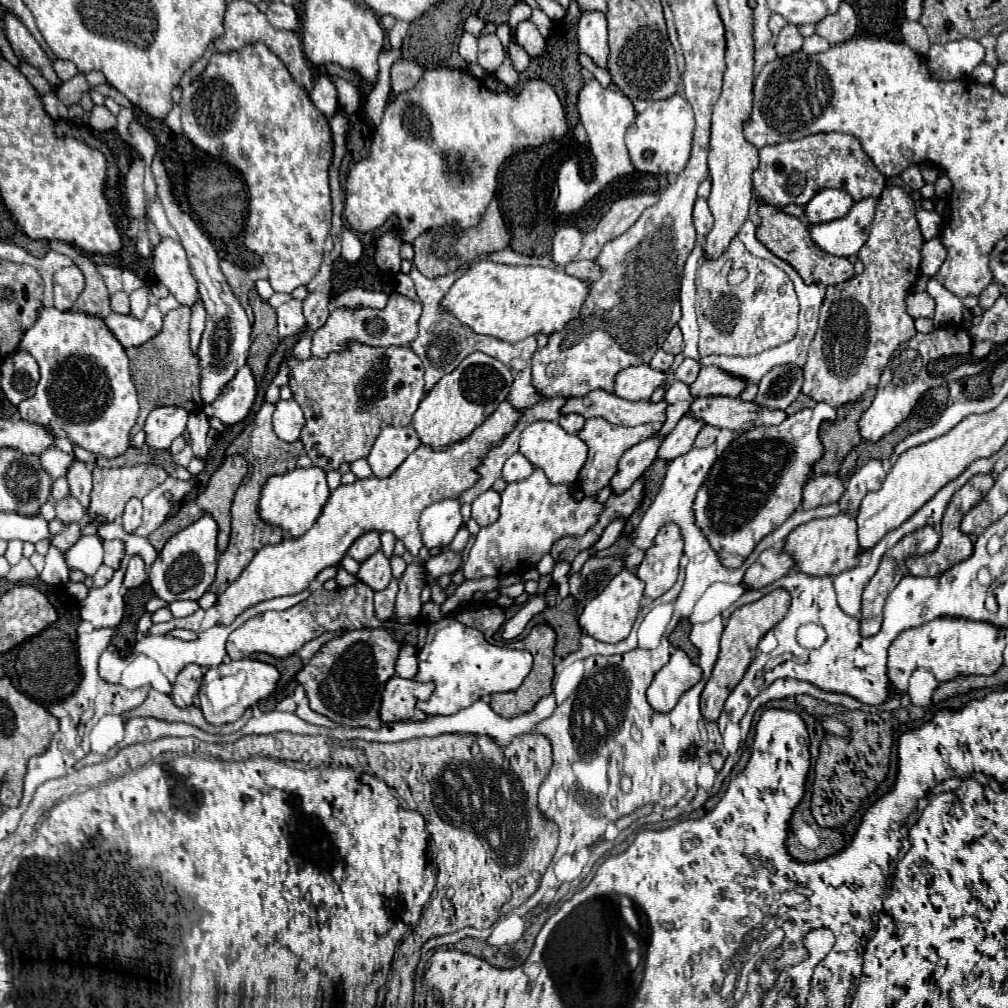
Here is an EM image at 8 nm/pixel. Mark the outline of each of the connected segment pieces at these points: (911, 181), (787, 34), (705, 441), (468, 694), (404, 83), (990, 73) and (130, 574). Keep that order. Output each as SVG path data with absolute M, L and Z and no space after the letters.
M910 165L902 175L902 181L906 183L906 185L910 185L912 189L914 189L914 193L918 193L918 189L924 185L924 181L922 181L922 175L920 175L920 169L918 169L918 165Z
M786 25L780 35L778 35L778 41L776 41L776 51L780 57L786 57L798 49L802 49L802 35L798 31L796 25Z
M706 425L706 427L698 433L698 437L696 437L696 441L694 441L694 447L708 447L708 445L712 445L712 443L716 441L718 431L720 431L718 427Z
M442 617L428 627L426 643L418 653L416 675L416 679L432 681L436 689L428 701L418 703L416 707L426 715L452 715L464 707L470 707L484 695L518 689L530 669L532 655L528 651L490 645L478 629L466 627L454 617Z
M396 61L392 65L392 91L404 93L412 89L420 77L424 75L424 69L414 61Z
M980 63L980 65L972 71L972 77L974 77L978 83L982 83L982 85L990 85L990 83L994 81L994 69L992 69L990 65L986 65L986 63Z
M132 555L130 561L128 561L128 567L126 567L124 585L126 585L128 589L132 589L132 587L142 585L144 579L146 579L146 565L144 565L144 561L142 561L140 555Z

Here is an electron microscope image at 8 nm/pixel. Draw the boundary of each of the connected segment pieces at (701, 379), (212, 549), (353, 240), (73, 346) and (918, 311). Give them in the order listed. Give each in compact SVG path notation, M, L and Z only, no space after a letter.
M702 367L698 379L690 385L694 397L710 397L710 395L726 395L738 397L748 387L746 379L738 379L736 375L726 375L720 367Z
M204 515L164 545L156 563L150 567L150 585L160 599L168 603L178 599L198 601L208 591L216 575L216 533L216 521L210 515Z
M344 231L342 233L342 257L350 263L358 261L362 255L362 243L360 239L352 233L352 231Z
M54 307L44 309L32 329L28 329L20 341L20 349L30 353L40 365L40 381L36 385L36 393L18 405L20 417L30 423L38 423L48 427L56 437L68 437L72 443L84 447L86 451L118 457L128 447L128 435L138 419L138 395L132 383L128 357L118 339L110 333L106 323L98 317L84 313L58 311Z
M912 293L906 297L908 315L918 317L932 317L934 315L934 299L928 293Z

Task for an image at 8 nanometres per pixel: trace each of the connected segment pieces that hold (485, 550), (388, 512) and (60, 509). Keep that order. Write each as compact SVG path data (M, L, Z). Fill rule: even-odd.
M534 469L530 477L518 483L508 483L508 487L502 493L502 505L500 505L500 517L496 523L482 527L476 535L476 541L470 549L470 557L464 563L462 571L466 579L484 579L484 577L504 577L510 573L522 575L532 565L536 565L546 553L550 553L550 547L562 539L562 537L578 537L584 535L594 523L598 521L598 515L602 513L604 503L596 499L596 495L584 495L582 499L574 499L576 485L552 485L542 469Z
M504 401L482 425L474 429L470 437L452 443L442 451L434 451L432 447L420 445L386 479L372 475L368 479L356 479L352 485L340 485L330 495L328 503L324 505L318 521L310 531L306 531L298 539L282 539L278 545L262 547L242 571L242 575L218 597L216 609L222 615L220 625L230 625L242 611L256 603L304 591L324 567L340 563L350 545L368 531L394 533L414 555L414 559L420 561L418 551L422 549L422 539L418 531L418 517L422 509L442 499L458 499L462 491L472 487L478 479L474 467L484 457L490 445L500 443L500 439L514 429L518 417L520 411L516 411L508 401Z
M72 495L64 497L62 501L56 501L56 519L60 519L64 525L74 521L84 521L84 517L86 517L86 509Z

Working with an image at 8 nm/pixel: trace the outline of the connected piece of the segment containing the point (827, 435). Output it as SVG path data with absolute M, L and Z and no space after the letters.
M870 387L864 391L864 395L858 401L840 405L836 421L822 425L820 441L824 445L824 455L820 461L814 463L810 477L824 475L824 473L836 473L842 459L848 455L848 451L852 451L862 441L858 433L858 419L862 417L862 411L870 407L874 399L874 391L876 387Z

